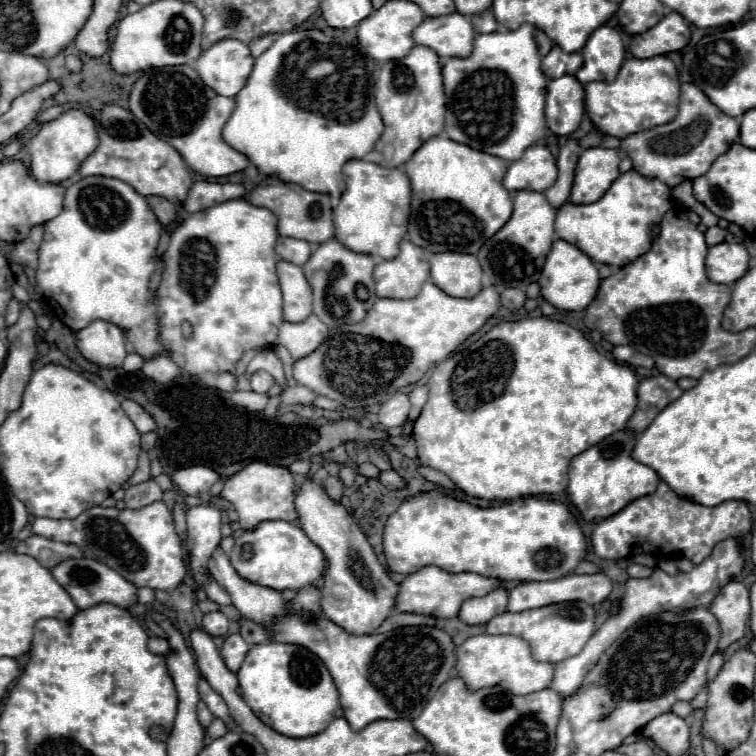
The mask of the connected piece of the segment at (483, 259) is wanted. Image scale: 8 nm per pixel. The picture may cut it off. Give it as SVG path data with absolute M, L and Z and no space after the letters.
M518 191L514 197L512 217L478 251L478 261L482 265L486 281L494 287L518 287L518 289L536 283L540 279L544 259L554 241L554 217L556 209L548 203L544 193Z

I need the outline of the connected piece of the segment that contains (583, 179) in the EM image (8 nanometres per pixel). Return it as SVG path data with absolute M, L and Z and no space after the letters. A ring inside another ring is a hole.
M592 147L592 149L584 149L584 153L578 159L576 165L576 177L574 177L574 185L572 185L572 193L570 193L570 203L594 203L596 199L600 199L604 195L604 191L608 191L608 187L612 185L612 181L620 175L618 165L620 165L622 153L618 149L606 149L606 147Z

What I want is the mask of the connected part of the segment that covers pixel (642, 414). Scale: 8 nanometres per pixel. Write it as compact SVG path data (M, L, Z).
M664 375L642 379L642 383L638 385L638 407L628 421L628 429L636 433L644 431L654 421L654 417L680 395L682 389L674 379L668 379Z

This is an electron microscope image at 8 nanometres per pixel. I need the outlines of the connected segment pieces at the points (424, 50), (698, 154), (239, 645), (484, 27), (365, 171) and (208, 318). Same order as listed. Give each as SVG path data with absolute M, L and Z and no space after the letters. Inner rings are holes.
M416 45L404 59L384 63L374 85L374 97L384 121L384 133L376 143L376 151L380 151L386 167L404 165L424 141L440 135L444 129L442 69L438 55L430 47Z
M684 83L676 117L666 125L658 125L622 139L620 151L632 157L638 173L644 177L658 177L662 183L674 187L686 179L692 181L704 175L716 157L728 151L734 141L738 141L738 131L738 119L724 115L696 85Z
M230 635L230 637L224 641L220 653L222 653L222 659L224 659L226 667L228 667L232 673L236 673L236 671L240 669L242 661L244 661L244 657L246 657L246 653L248 653L248 649L250 649L250 645L248 645L240 635Z
M484 11L480 15L472 15L472 25L474 25L474 31L476 33L492 33L498 29L498 23L492 15L492 11Z
M364 159L344 163L346 191L334 209L336 239L356 253L366 253L376 259L394 259L398 245L408 231L410 217L410 179L400 169L386 169Z
M232 199L190 215L172 231L158 287L158 319L162 327L160 341L172 353L172 361L186 373L198 375L204 371L232 371L244 351L274 345L280 323L284 323L282 293L276 277L276 223L278 219L272 211L256 207L246 199ZM182 321L188 321L194 329L190 339L182 335Z

